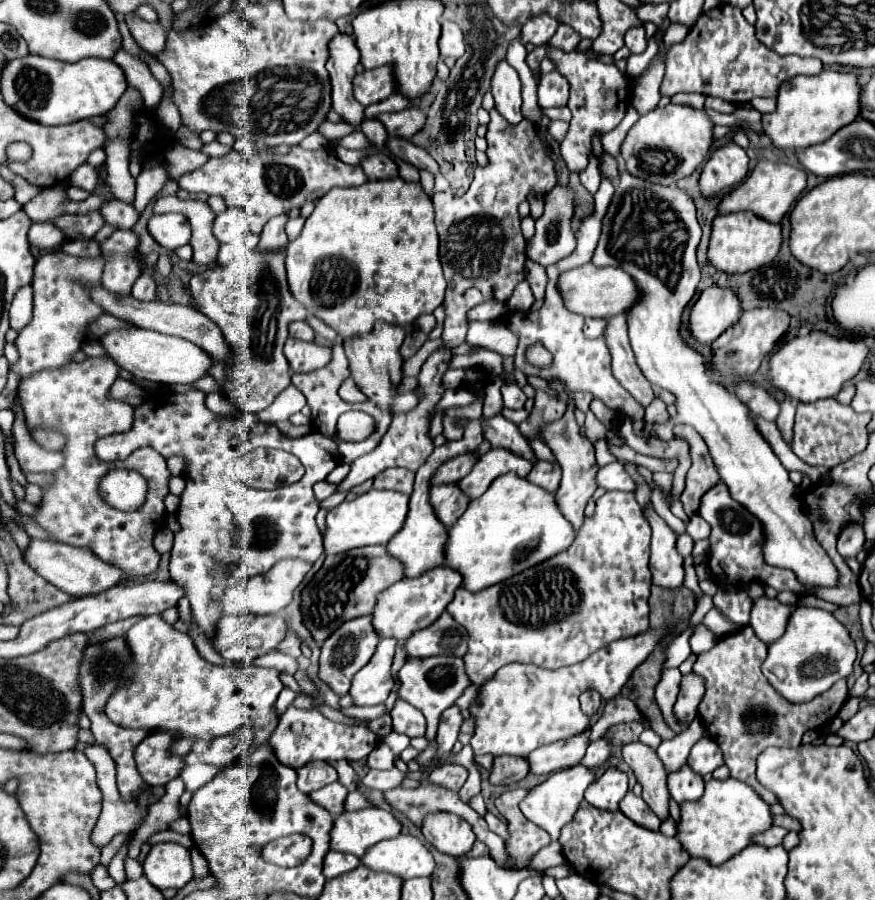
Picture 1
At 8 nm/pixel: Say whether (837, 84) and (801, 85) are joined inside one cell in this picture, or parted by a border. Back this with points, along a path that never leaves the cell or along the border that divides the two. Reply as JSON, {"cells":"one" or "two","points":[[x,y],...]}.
{"cells":"one","points":[[819,84]]}

